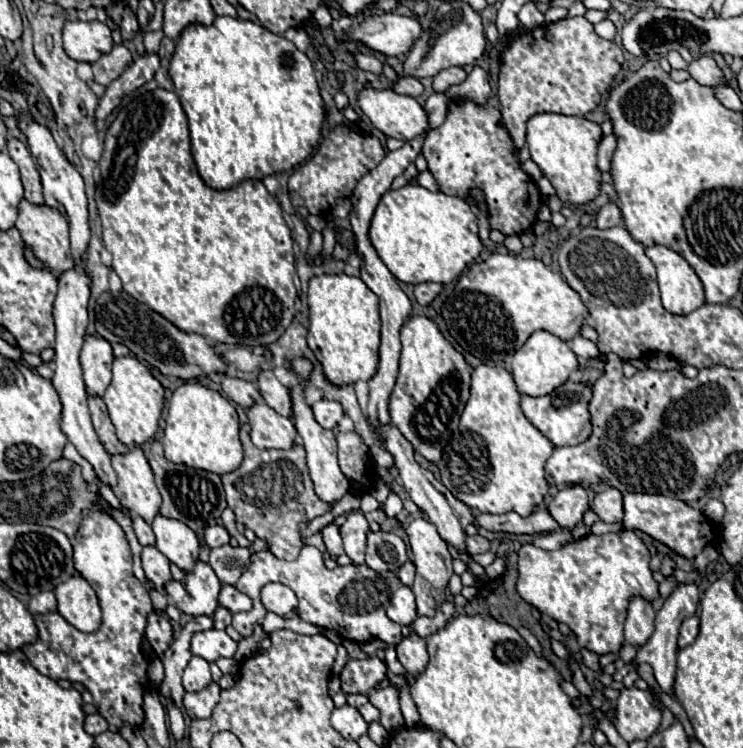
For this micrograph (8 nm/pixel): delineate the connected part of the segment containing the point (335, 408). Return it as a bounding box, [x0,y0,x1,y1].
[311,400,343,430]

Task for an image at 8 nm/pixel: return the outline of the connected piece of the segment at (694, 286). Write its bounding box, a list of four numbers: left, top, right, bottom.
[645,246,705,314]

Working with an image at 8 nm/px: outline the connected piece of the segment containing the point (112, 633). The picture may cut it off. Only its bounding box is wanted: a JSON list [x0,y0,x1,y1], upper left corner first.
[21,508,153,732]

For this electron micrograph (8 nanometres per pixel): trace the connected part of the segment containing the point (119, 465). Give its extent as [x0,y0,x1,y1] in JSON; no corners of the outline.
[113,448,161,524]

